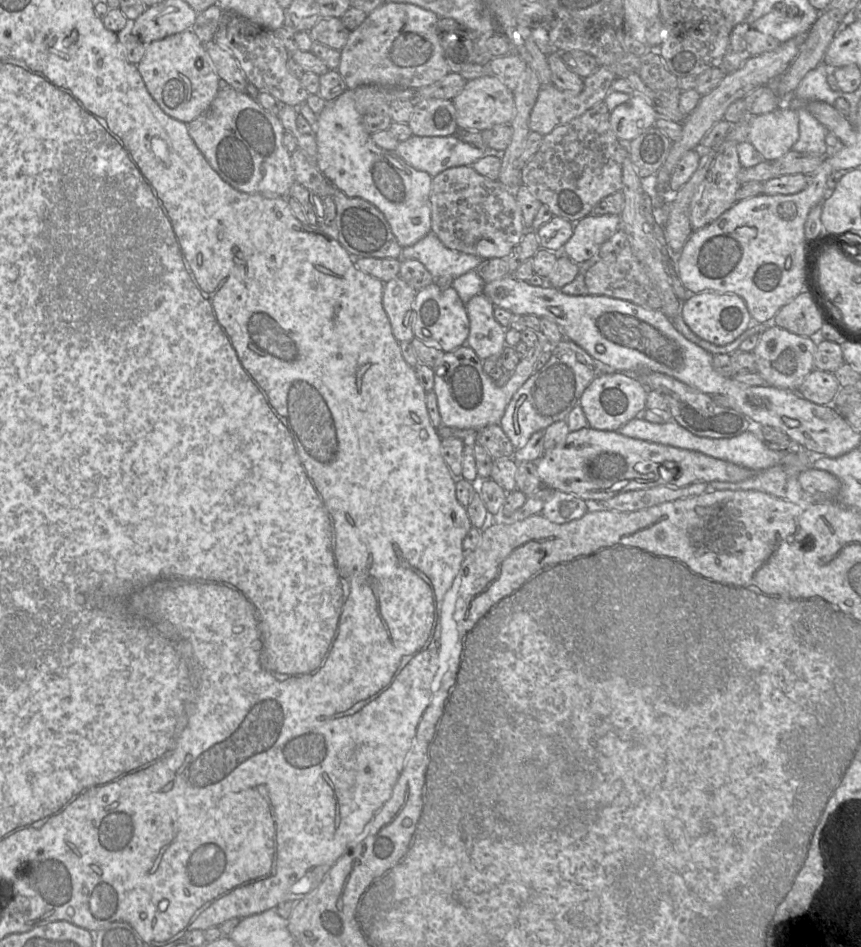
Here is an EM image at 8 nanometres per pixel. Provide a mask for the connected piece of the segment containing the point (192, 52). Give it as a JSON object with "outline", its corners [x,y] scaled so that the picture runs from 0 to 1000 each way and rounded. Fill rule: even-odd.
{"outline":[[[222,31],[172,46],[159,72],[190,119],[215,131],[238,119],[256,95],[256,81],[238,48]]]}

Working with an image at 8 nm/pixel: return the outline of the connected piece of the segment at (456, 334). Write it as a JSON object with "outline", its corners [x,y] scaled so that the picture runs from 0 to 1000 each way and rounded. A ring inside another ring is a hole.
{"outline":[[[505,298],[483,308],[481,315],[481,356],[515,372],[526,371],[541,363],[545,337],[541,323],[525,303],[512,305]]]}

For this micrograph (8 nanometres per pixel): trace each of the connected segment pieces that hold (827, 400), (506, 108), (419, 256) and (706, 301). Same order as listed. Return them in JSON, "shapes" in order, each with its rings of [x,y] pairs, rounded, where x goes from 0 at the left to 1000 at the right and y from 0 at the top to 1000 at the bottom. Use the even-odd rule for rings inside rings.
{"shapes":[[[[945,389],[928,408],[927,415],[944,426],[965,428],[974,410],[967,394]]],[[[571,78],[544,84],[525,108],[530,116],[530,130],[533,136],[560,139],[576,132],[592,131],[598,122],[596,96]]],[[[503,244],[481,259],[467,262],[461,273],[465,277],[472,273],[485,275],[504,295],[516,290],[523,290],[528,295],[552,285],[561,276],[555,270],[519,262]]],[[[807,309],[792,318],[790,332],[811,356],[834,365],[849,362],[873,343],[873,335],[865,318],[854,309]]]]}

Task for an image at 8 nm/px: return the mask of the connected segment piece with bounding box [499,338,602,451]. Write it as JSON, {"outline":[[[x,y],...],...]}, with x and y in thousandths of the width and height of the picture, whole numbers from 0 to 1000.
{"outline":[[[655,357],[643,364],[639,379],[598,414],[581,444],[580,449],[597,475],[609,472],[619,457],[633,454],[646,445],[657,444],[662,456],[682,451],[672,421],[696,394],[699,394],[697,385],[667,361]]]}

